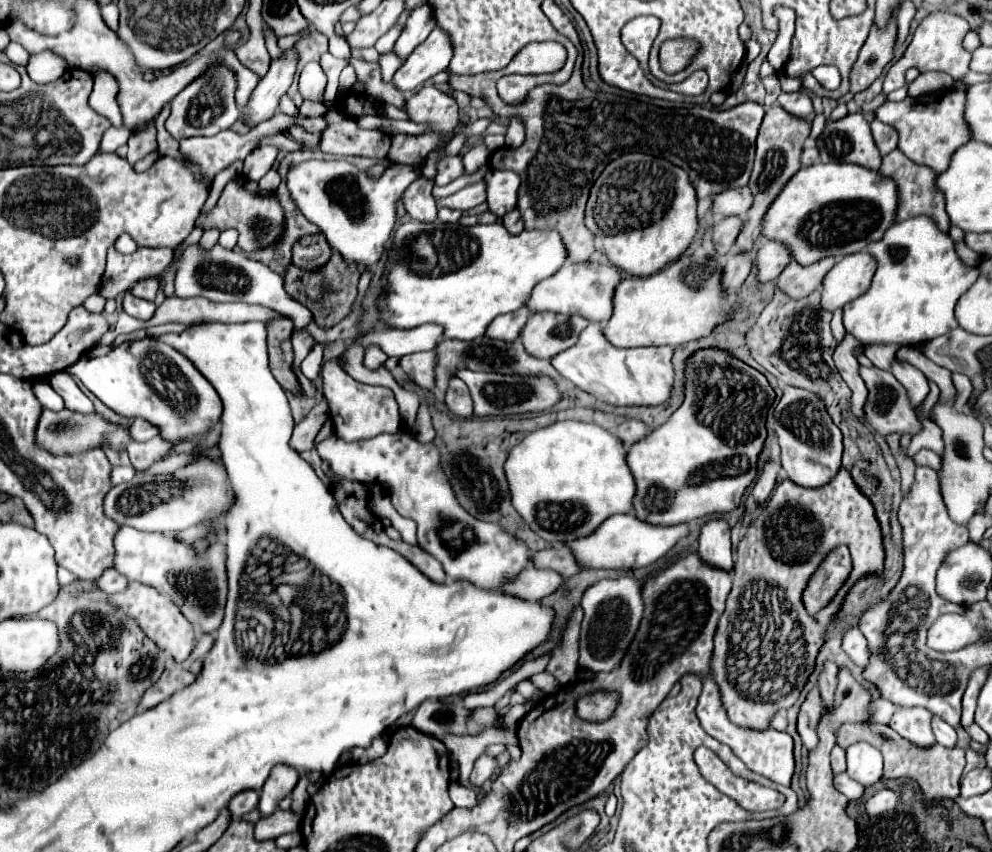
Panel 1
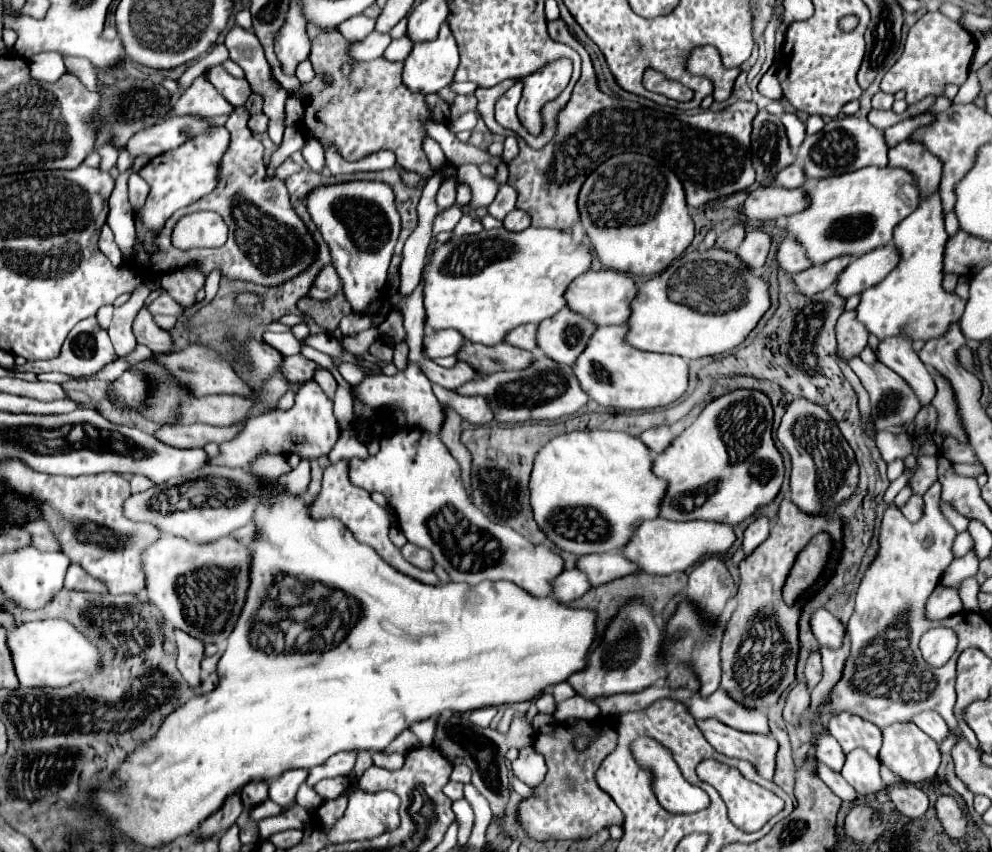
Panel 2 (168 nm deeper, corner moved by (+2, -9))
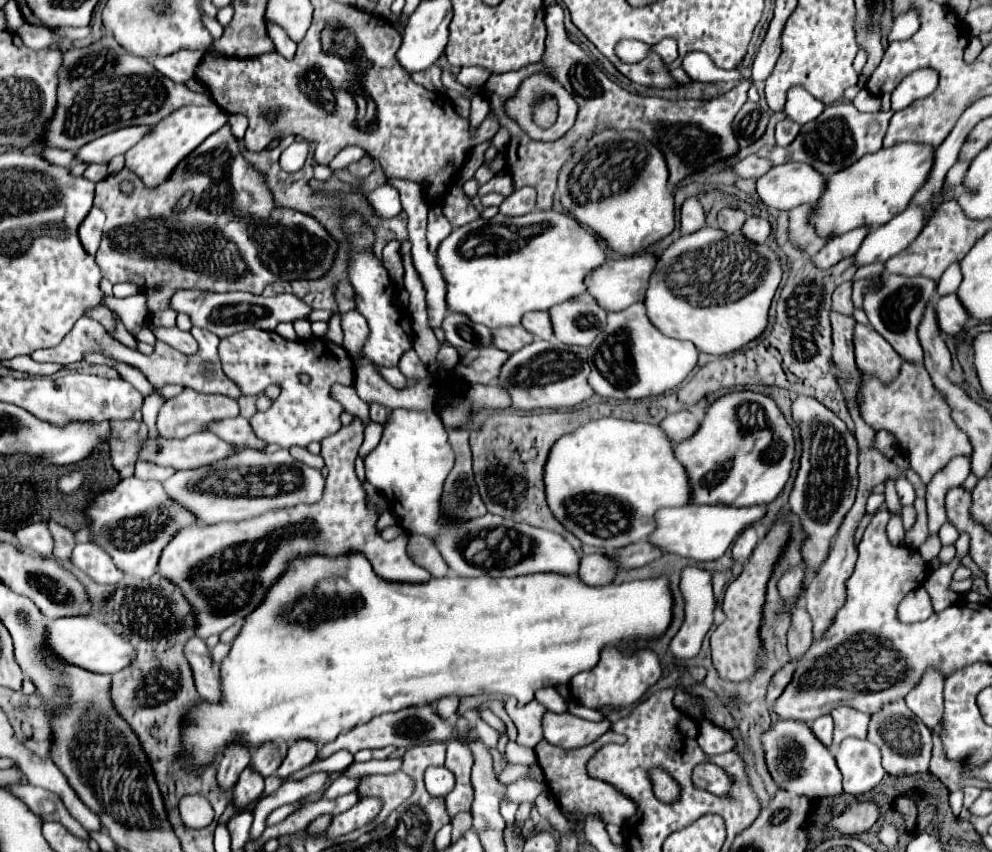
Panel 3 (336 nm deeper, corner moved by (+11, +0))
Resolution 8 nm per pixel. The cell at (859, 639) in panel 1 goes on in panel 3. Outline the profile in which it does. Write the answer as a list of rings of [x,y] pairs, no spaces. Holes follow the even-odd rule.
[[[795,567],[793,571],[785,573],[779,581],[779,593],[783,599],[793,599],[797,591],[801,591],[801,583],[805,583],[805,571],[801,567]]]

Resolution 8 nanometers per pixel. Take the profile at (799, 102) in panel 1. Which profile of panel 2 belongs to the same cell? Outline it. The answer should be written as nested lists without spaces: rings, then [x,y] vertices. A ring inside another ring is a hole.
[[[784,114],[784,116],[782,116],[782,124],[784,124],[784,128],[786,128],[786,136],[788,136],[788,142],[790,142],[792,152],[798,152],[800,144],[802,144],[804,138],[806,138],[804,122],[800,122],[796,114]]]

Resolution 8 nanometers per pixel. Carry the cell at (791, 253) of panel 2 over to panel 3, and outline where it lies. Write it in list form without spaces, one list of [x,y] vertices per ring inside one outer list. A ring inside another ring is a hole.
[[[799,205],[789,211],[789,241],[803,253],[815,255],[817,251],[821,251],[827,239],[821,239],[815,235],[813,227],[807,223],[809,213],[811,213],[809,205]]]

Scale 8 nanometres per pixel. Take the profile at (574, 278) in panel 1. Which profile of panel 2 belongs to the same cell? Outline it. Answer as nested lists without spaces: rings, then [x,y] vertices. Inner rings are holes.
[[[590,270],[578,276],[570,284],[570,288],[566,290],[566,300],[568,300],[568,308],[574,308],[574,312],[582,312],[582,316],[586,316],[588,320],[594,320],[594,324],[598,326],[626,324],[626,320],[630,318],[630,302],[634,300],[636,292],[638,292],[636,282],[624,272],[616,272],[616,270],[592,272]]]

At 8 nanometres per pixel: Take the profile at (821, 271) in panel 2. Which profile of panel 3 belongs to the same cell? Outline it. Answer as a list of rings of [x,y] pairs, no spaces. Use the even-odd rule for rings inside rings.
[[[859,227],[859,229],[849,231],[847,235],[839,235],[839,237],[829,239],[829,243],[811,259],[813,265],[817,269],[829,269],[829,267],[837,265],[841,259],[855,255],[869,231],[871,231],[871,227]]]

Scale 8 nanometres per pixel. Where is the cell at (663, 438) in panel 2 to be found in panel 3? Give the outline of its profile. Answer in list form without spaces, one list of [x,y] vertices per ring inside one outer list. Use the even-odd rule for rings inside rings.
[[[679,411],[679,413],[673,413],[673,415],[667,415],[659,427],[665,431],[665,435],[671,439],[671,443],[679,443],[687,437],[691,437],[699,423],[697,423],[697,417],[691,415],[689,411]]]

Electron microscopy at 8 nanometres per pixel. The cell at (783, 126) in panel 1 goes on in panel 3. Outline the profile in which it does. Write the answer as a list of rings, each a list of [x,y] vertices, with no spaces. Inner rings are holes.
[[[747,101],[733,121],[733,131],[737,135],[739,145],[745,149],[753,145],[753,141],[761,139],[769,123],[769,113],[763,111],[757,103]]]

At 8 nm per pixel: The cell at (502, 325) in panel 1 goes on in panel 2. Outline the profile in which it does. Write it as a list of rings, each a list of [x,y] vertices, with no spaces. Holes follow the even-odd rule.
[[[522,324],[522,326],[514,328],[514,332],[510,332],[510,336],[506,338],[506,342],[508,344],[514,344],[518,348],[524,348],[524,350],[534,352],[538,348],[536,330],[538,330],[538,324]]]

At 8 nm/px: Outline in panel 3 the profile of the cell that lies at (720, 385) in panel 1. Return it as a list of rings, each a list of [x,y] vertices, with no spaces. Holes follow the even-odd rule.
[[[731,391],[731,393],[723,395],[723,397],[719,397],[717,401],[713,401],[713,403],[707,407],[707,411],[705,411],[705,419],[701,421],[701,427],[699,427],[689,439],[685,439],[685,443],[675,443],[673,449],[675,449],[677,461],[685,467],[685,473],[689,475],[691,505],[717,505],[717,503],[721,503],[721,505],[733,505],[733,507],[749,507],[749,505],[767,505],[767,503],[771,503],[771,501],[781,493],[781,489],[783,489],[783,485],[787,483],[789,473],[791,473],[791,463],[793,463],[793,457],[795,457],[795,439],[793,439],[793,429],[791,429],[791,425],[785,421],[783,413],[779,411],[779,407],[775,405],[775,401],[773,401],[771,397],[761,395],[761,393],[753,393],[753,391]],[[747,409],[751,411],[751,413],[747,413],[747,419],[749,419],[749,421],[751,421],[749,415],[753,415],[753,429],[747,427],[749,423],[741,423],[741,419],[745,417],[741,411],[747,411]]]

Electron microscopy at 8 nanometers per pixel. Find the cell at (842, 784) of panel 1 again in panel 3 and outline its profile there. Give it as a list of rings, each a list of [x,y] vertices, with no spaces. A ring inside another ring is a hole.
[[[779,721],[775,727],[765,731],[763,747],[765,747],[765,757],[767,757],[767,767],[771,777],[785,791],[793,795],[807,795],[811,799],[843,793],[841,771],[837,769],[829,749],[815,739],[809,723]]]

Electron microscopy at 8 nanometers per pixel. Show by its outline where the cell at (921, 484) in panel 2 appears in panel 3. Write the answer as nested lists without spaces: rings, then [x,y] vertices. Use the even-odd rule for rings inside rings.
[[[903,363],[899,377],[891,385],[883,385],[879,383],[879,379],[863,375],[857,403],[863,419],[875,431],[885,429],[897,437],[899,447],[909,459],[911,469],[921,477],[923,483],[929,483],[929,479],[953,457],[971,455],[971,443],[967,435],[951,421],[949,407],[943,395],[933,387],[933,381],[923,365],[917,367],[913,363]]]

